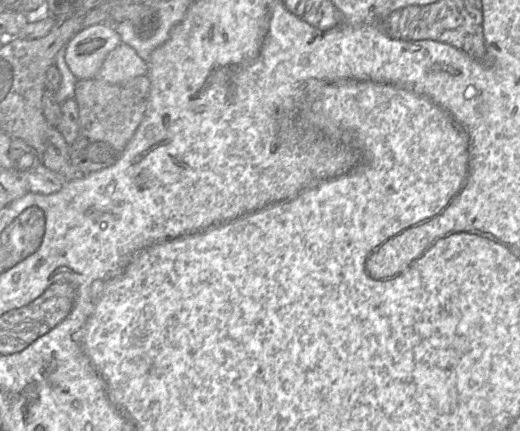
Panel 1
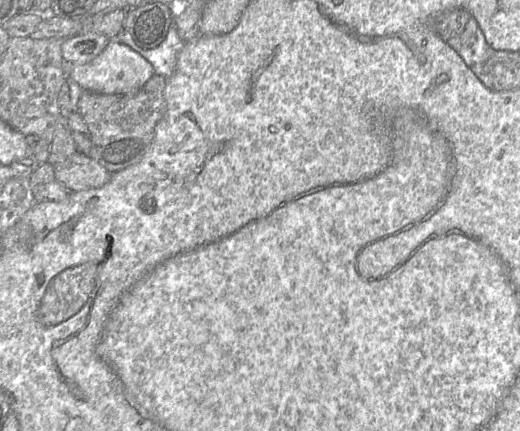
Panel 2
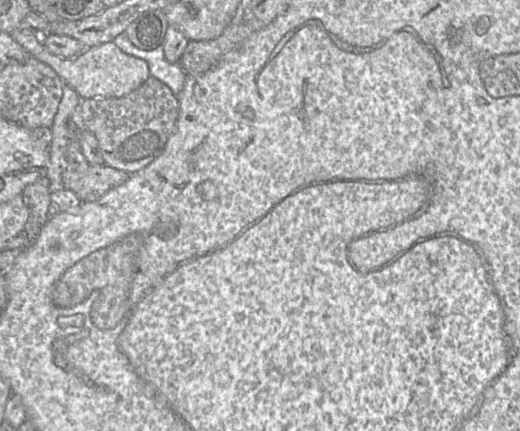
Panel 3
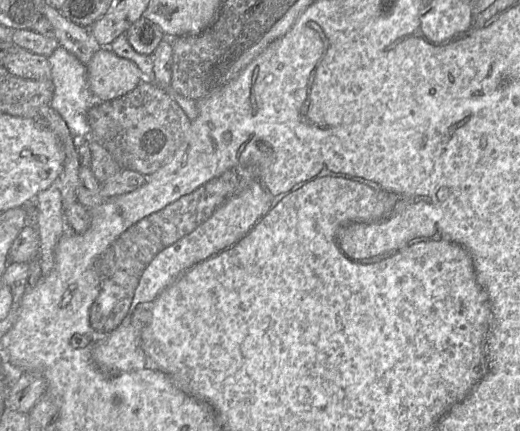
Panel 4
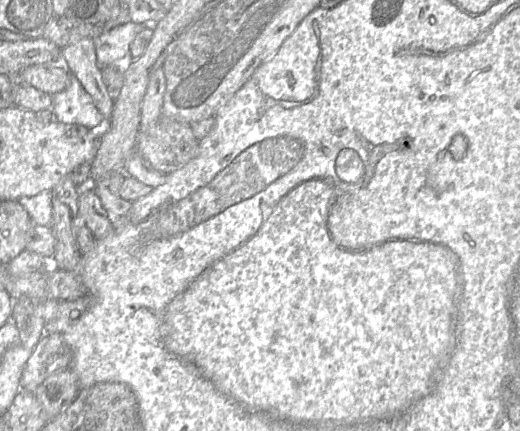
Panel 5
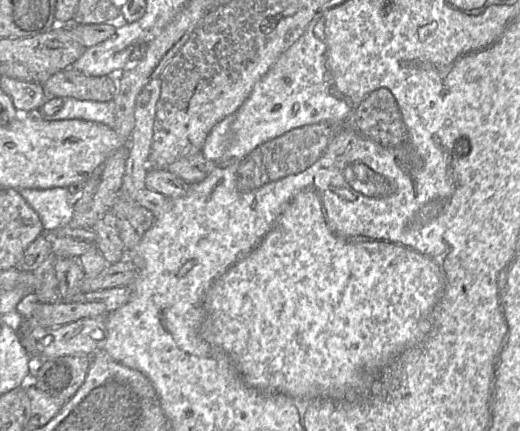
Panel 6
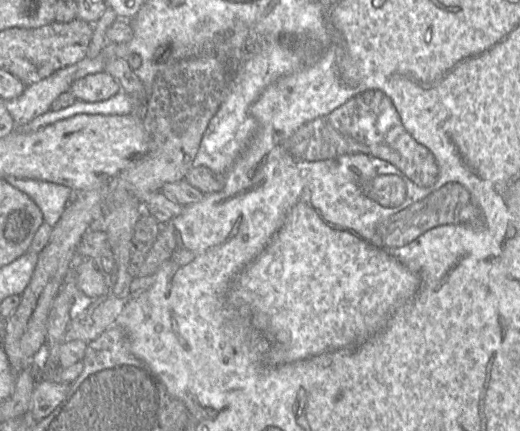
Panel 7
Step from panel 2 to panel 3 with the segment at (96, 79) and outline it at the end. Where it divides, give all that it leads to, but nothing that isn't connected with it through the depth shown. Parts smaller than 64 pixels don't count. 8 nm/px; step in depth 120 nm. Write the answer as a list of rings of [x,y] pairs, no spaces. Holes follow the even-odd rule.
[[[19,29],[11,31],[10,35],[31,56],[50,66],[82,99],[122,97],[137,89],[150,77],[146,61],[124,53],[113,41],[88,47],[73,58],[61,58],[45,48],[40,35]]]

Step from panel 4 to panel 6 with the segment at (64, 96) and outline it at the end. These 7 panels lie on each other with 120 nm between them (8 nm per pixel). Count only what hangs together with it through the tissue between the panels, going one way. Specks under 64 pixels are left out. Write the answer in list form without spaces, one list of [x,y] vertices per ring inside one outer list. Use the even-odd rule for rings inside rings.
[[[72,97],[62,99],[63,105],[58,112],[41,118],[46,121],[81,119],[103,123],[113,128],[115,114],[111,102],[79,100]]]

